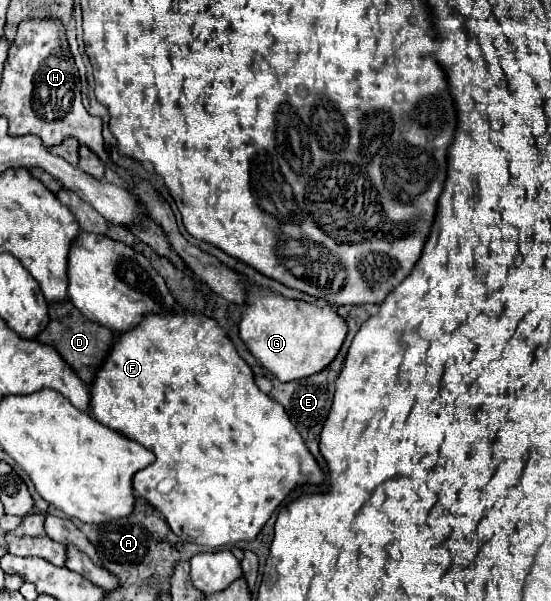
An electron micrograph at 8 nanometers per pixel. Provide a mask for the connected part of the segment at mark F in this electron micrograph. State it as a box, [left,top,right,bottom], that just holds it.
[90,313,324,549]

